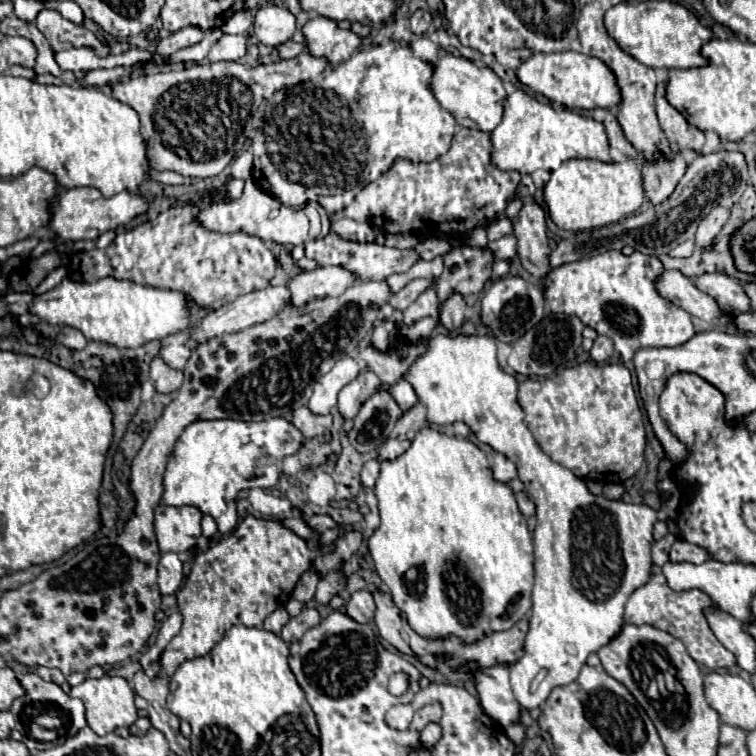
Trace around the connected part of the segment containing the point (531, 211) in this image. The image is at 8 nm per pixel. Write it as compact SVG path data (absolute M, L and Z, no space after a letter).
M526 202L520 208L520 212L512 218L512 224L514 236L518 240L518 256L522 260L522 266L532 276L546 276L550 272L550 246L542 206L538 206L536 202Z

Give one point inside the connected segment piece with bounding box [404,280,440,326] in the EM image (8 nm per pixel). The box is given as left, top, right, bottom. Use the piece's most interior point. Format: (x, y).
(427, 304)

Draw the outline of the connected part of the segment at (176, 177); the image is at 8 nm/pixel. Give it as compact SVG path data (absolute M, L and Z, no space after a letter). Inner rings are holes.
M148 170L148 177L152 180L169 185L191 185L192 180L173 171Z

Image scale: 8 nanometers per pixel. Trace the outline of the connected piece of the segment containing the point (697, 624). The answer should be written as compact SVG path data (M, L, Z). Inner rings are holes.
M654 574L648 584L644 584L642 588L638 588L628 604L626 604L626 612L624 612L624 622L626 624L650 624L658 630L664 630L668 634L672 634L674 638L678 638L688 654L694 658L696 664L708 666L708 668L730 668L736 664L734 654L726 652L726 648L722 648L722 644L718 644L718 640L714 640L714 632L710 632L710 626L706 624L706 616L702 612L702 608L710 608L710 604L714 604L710 600L710 596L706 596L704 592L698 590L688 590L688 592L674 592L668 588L666 578L662 574Z

